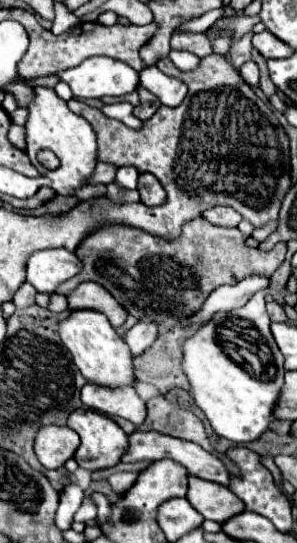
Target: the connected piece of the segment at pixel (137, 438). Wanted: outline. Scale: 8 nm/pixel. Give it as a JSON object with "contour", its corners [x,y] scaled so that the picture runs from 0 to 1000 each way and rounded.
{"contour":[[[448,796],[434,803],[434,825],[421,829],[407,851],[461,851],[461,847],[542,847],[542,843],[576,843],[576,847],[596,847],[603,855],[616,855],[650,877],[663,880],[684,880],[684,884],[704,884],[704,888],[731,888],[731,891],[751,891],[751,895],[771,895],[771,884],[778,884],[778,873],[764,869],[758,855],[710,832],[684,829],[670,818],[657,814],[630,814],[630,810],[609,810],[609,807],[582,807],[582,803],[556,803],[556,799],[535,799],[535,796]]]}

